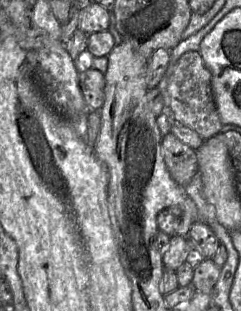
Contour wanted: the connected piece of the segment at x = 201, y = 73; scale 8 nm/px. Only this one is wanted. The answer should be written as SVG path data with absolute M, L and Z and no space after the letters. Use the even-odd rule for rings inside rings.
M199 51L186 52L179 58L170 77L164 102L174 122L193 129L203 140L221 132L223 124L220 121L212 92L211 73Z

